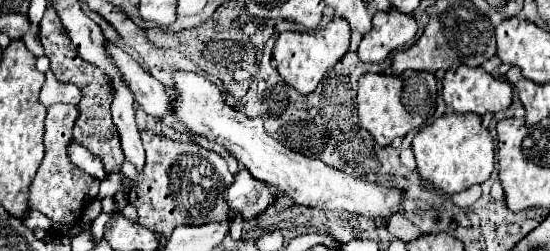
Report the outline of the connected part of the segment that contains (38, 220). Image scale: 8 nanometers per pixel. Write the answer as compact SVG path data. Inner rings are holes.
M31 211L29 213L29 217L23 221L29 229L35 229L35 227L41 227L41 229L51 229L51 221L47 221L45 219L45 215L43 213L39 213L39 211Z

